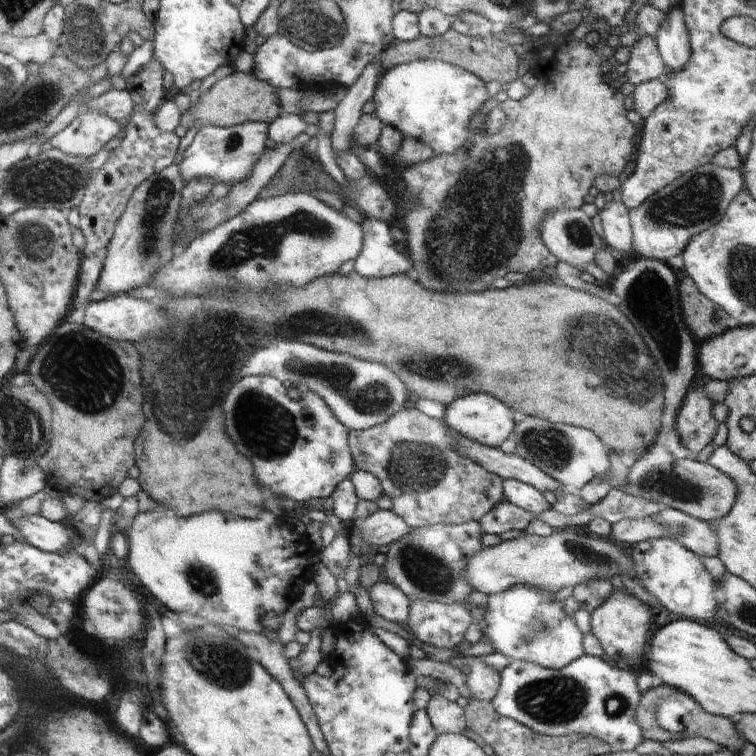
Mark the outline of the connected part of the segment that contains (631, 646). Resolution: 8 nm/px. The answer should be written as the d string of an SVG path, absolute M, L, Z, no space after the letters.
M614 588L612 596L604 600L596 610L591 612L592 634L598 638L600 646L606 652L603 658L608 660L632 660L640 658L650 638L650 624L654 619L654 611L640 598L630 594L628 590Z

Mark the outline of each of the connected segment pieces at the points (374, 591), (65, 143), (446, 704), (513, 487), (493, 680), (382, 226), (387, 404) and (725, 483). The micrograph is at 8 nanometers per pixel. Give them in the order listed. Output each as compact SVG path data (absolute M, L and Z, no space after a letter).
M382 578L374 582L374 586L368 590L368 593L376 614L400 625L407 622L409 600L397 586Z
M81 109L62 131L49 138L52 148L76 156L92 156L106 143L121 134L123 124L106 118L106 114L98 114L94 110Z
M438 694L431 695L429 704L424 708L428 713L432 726L439 733L463 733L466 730L464 709Z
M503 479L503 492L504 499L532 514L540 514L551 508L539 490L519 480Z
M470 657L468 659L470 672L467 674L468 690L471 698L491 702L500 688L500 673L494 668L486 666L480 658Z
M364 218L361 227L363 247L354 262L358 276L390 276L410 270L413 262L396 250L389 224Z
M280 340L276 344L270 342L257 348L238 370L240 378L246 375L270 375L282 384L306 384L310 391L324 399L334 416L349 431L364 431L384 424L391 416L410 405L406 386L384 364L360 360L350 354L327 351L295 340Z
M660 436L660 440L652 444L644 456L639 456L635 465L629 469L624 492L712 522L724 518L730 512L738 494L738 486L724 472L707 462L674 458L668 446L664 446L664 436Z

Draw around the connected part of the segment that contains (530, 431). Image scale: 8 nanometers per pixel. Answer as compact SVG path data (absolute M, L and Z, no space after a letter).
M526 416L516 420L512 438L516 444L515 453L550 478L558 480L566 493L578 494L579 489L594 478L609 478L611 464L607 449L590 430L566 423L553 423L540 416Z

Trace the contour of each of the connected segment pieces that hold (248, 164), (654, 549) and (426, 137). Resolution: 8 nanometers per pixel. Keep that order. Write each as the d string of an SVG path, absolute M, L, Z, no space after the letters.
M246 121L231 127L203 126L198 129L190 149L179 164L184 185L192 180L218 180L224 184L240 182L252 174L254 164L265 150L269 125L266 122Z
M654 538L636 543L632 548L637 578L656 597L662 608L696 622L708 620L717 612L719 594L717 581L702 566L697 554L669 538Z
M415 60L382 73L372 102L382 124L402 132L404 139L418 140L435 154L456 152L469 139L470 118L490 98L485 82L464 68L439 60Z

